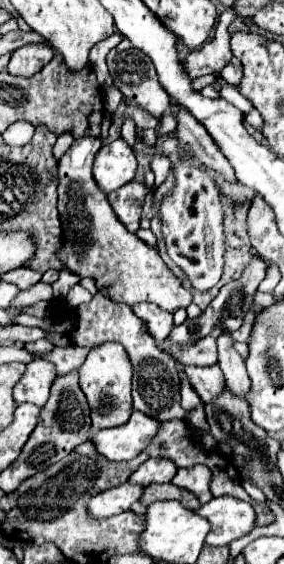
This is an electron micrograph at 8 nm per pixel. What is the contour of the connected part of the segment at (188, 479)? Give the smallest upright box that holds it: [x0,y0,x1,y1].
[174,465,214,503]

